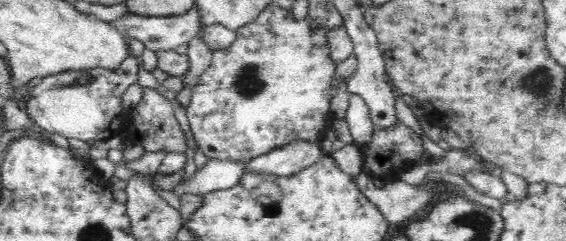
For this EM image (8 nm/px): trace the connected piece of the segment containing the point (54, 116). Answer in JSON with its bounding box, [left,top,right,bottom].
[27,55,137,140]

